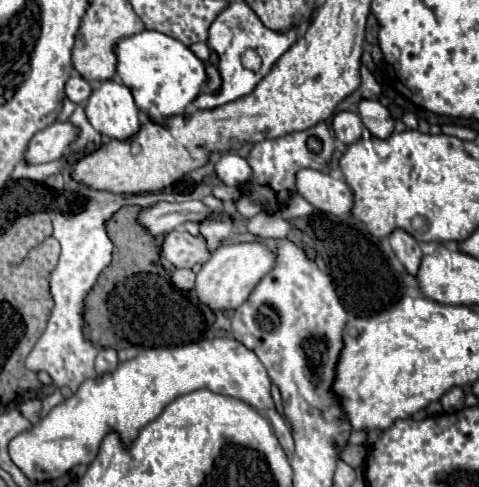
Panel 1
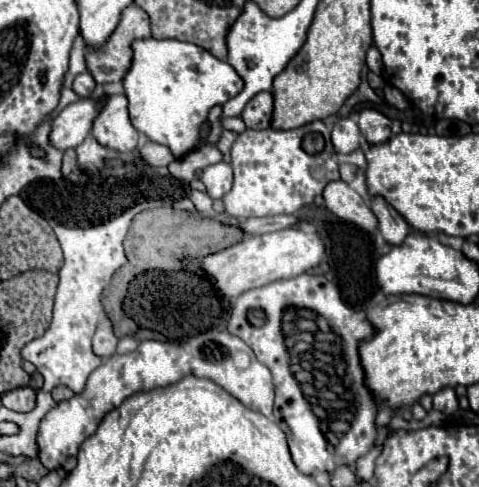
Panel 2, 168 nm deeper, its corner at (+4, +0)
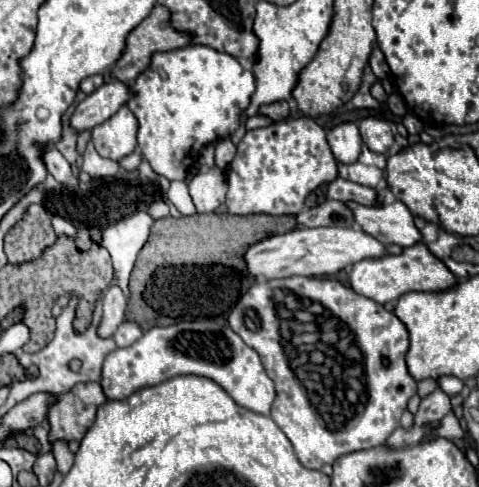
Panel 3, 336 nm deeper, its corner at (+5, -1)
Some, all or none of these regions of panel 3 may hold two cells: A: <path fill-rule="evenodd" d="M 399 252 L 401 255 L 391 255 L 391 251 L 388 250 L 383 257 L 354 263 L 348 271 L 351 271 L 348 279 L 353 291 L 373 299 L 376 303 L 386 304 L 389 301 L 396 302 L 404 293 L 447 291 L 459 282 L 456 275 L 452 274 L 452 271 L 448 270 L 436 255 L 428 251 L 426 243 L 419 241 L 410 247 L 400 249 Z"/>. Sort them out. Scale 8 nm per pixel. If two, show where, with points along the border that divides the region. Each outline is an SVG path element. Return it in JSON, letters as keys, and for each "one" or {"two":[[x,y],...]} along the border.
{"A":"one"}

